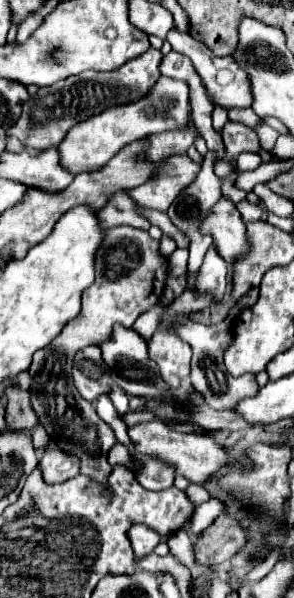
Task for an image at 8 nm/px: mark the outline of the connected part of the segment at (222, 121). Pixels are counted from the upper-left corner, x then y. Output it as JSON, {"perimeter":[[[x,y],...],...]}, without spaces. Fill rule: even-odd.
{"perimeter":[[[214,105],[212,120],[214,129],[220,134],[224,125],[229,121],[227,110],[218,105]]]}

